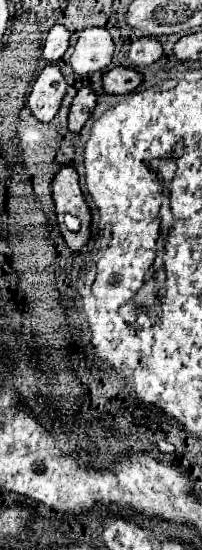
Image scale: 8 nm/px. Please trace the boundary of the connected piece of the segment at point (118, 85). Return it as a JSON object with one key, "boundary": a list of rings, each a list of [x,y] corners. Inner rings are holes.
{"boundary":[[[112,68],[102,76],[102,88],[108,94],[128,94],[142,82],[142,74],[132,68]]]}

